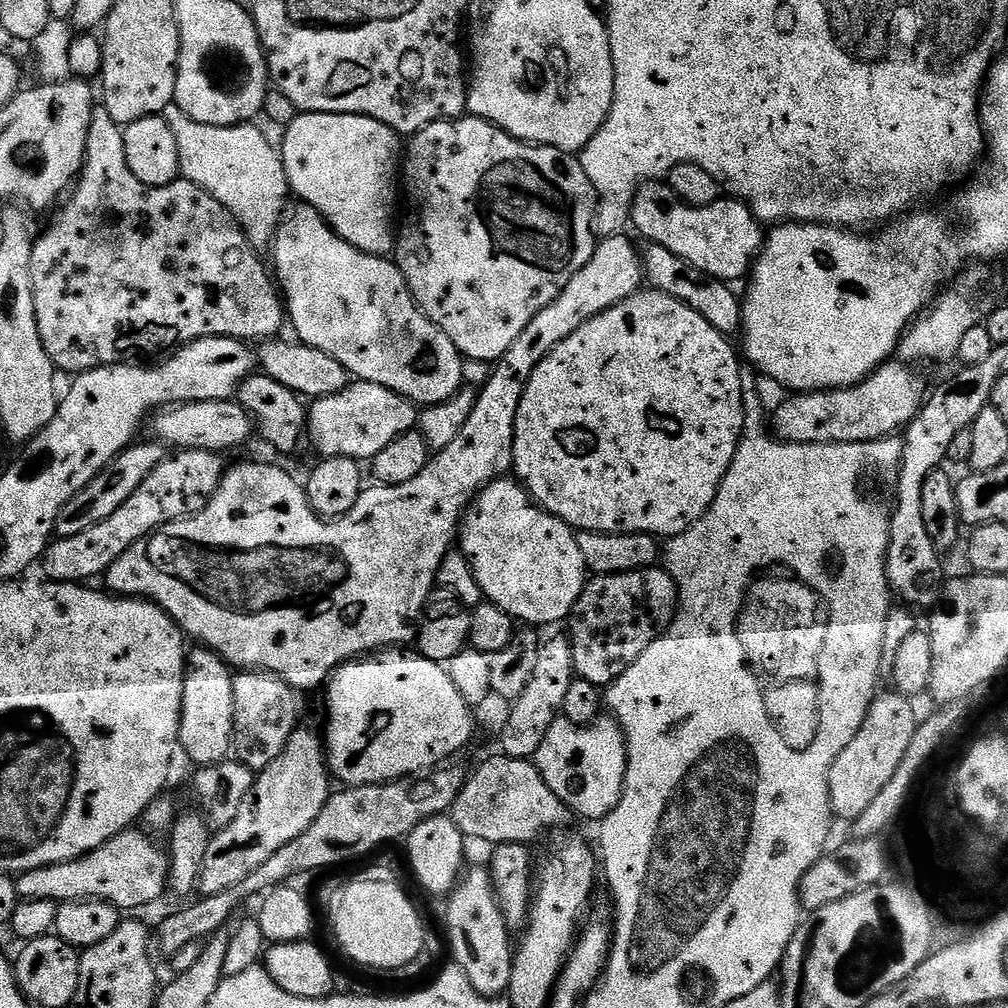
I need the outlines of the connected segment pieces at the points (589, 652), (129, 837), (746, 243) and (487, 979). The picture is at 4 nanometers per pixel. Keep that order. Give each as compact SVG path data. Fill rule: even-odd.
M660 566L639 568L605 576L593 575L587 581L566 621L567 635L572 642L575 675L601 686L614 681L672 625L680 602L680 590L674 578Z
M133 826L126 832L120 832L94 851L74 858L70 862L58 862L42 866L38 870L19 873L15 877L17 897L20 900L55 900L57 904L75 900L105 900L107 904L112 904L121 910L144 908L147 904L154 903L160 895L165 895L168 887L168 853L138 829L139 827Z
M645 182L636 189L636 196L630 201L630 224L633 229L636 227L645 236L645 241L666 246L670 254L678 254L678 258L690 262L690 266L725 282L740 279L743 281L749 275L766 239L765 233L763 231L760 233L761 221L757 220L744 201L721 198L715 200L710 206L695 208L687 204L685 200L680 200L678 194L674 194L674 190L664 182Z
M469 867L452 889L448 900L448 944L452 947L451 959L464 971L470 986L483 996L500 998L510 986L514 940L511 940L508 923L496 900L492 873L487 867Z

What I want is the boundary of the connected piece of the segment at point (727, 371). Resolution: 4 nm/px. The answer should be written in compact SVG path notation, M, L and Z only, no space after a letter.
M655 290L635 292L630 298L618 302L618 306L610 306L610 310L590 318L590 322L574 330L570 338L556 344L554 350L542 358L522 394L514 422L512 466L515 479L524 485L529 496L544 511L564 520L574 530L646 534L657 538L682 534L691 524L698 522L698 518L702 518L704 511L714 502L722 478L726 478L744 435L744 391L740 377L742 360L738 352L736 357L728 340L731 339L725 333L714 330L714 326L710 326L698 310L690 310L690 306L678 302L678 298L670 298L670 294Z

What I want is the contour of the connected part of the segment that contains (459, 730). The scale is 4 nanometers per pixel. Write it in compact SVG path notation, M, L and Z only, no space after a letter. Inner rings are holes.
M397 646L379 652L373 652L357 659L355 662L349 662L340 665L326 681L328 688L328 729L323 729L324 747L326 749L326 759L331 775L341 780L341 785L361 788L363 784L389 784L391 780L403 780L405 776L414 776L427 773L437 766L443 765L451 756L456 756L472 740L472 735L476 732L476 720L472 717L474 712L473 705L467 704L458 694L454 682L450 682L448 670L444 664L436 664L432 660L421 656L419 651L405 650Z

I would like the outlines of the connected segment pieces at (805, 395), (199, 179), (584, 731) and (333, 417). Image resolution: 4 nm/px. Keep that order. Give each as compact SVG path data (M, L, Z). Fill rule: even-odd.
M893 358L875 372L870 373L865 380L849 388L828 388L825 392L802 392L789 395L787 397L789 400L782 401L777 406L776 413L773 416L771 413L770 416L770 428L775 439L782 440L785 444L853 444L896 436L919 414L920 405L926 399L923 378L907 367L911 368L907 363Z
M175 102L168 104L162 115L178 142L180 176L218 198L244 229L253 248L267 249L276 235L284 206L290 200L284 158L277 145L275 148L264 137L263 130L255 128L257 125L252 122L206 126L191 120Z
M608 714L601 715L592 724L575 724L557 718L550 730L546 730L546 738L542 738L542 746L538 746L534 763L546 786L550 786L550 790L554 790L577 817L585 816L599 822L618 806L622 798L628 765L624 731Z
M368 380L349 383L338 394L322 396L311 401L306 412L306 436L321 453L321 457L349 456L361 462L371 461L398 434L413 431L418 424L418 408L405 396L386 386Z

